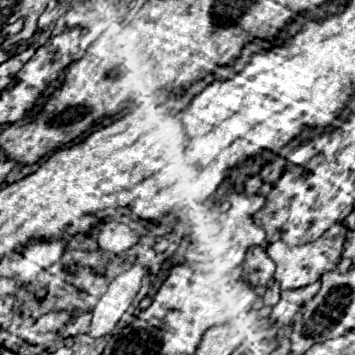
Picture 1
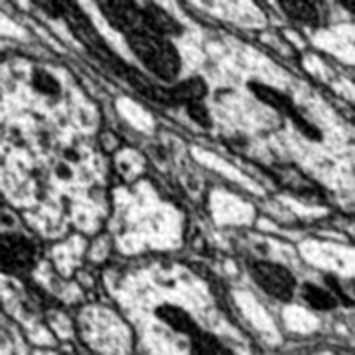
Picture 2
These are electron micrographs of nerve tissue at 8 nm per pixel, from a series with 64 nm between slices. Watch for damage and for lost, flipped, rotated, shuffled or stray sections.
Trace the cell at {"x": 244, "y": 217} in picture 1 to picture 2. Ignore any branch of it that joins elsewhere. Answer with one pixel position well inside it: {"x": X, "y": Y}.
{"x": 143, "y": 223}

